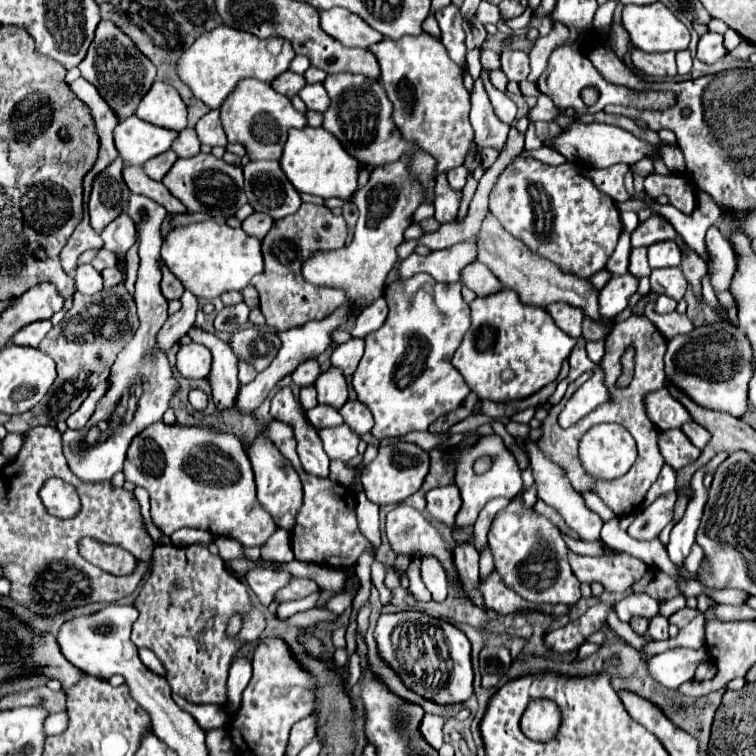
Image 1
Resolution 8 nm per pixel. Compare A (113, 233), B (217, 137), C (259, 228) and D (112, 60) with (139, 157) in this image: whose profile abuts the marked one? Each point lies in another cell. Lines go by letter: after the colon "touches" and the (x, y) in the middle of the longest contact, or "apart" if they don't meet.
A: apart
B: apart
C: apart
D: touches (127, 117)

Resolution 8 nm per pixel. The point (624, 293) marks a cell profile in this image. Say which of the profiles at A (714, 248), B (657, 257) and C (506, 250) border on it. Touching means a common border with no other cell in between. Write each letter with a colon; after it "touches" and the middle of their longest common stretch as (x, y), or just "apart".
A: apart
B: apart
C: touches (598, 307)

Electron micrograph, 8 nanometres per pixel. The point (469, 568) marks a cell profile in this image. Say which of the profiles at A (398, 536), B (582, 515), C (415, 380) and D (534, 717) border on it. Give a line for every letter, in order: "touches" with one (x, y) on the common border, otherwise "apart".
A: touches (454, 564)
B: apart
C: apart
D: apart

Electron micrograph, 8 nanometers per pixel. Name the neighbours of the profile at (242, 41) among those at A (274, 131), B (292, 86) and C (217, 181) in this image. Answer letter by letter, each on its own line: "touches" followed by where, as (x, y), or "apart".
A: touches (237, 84)
B: touches (279, 75)
C: apart

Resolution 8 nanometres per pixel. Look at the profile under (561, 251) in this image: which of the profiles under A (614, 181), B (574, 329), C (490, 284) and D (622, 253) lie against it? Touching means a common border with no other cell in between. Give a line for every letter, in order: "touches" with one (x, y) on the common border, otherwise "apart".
A: touches (595, 185)
B: apart
C: apart
D: touches (614, 249)

